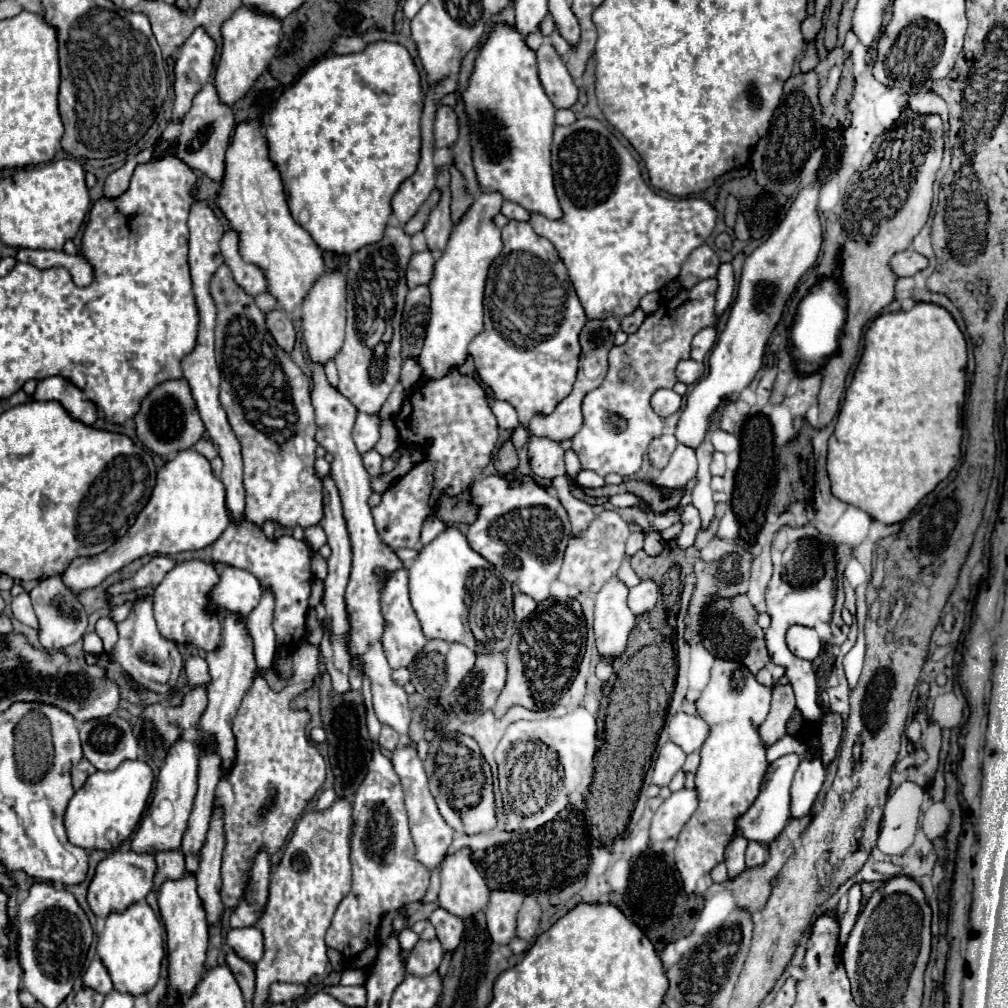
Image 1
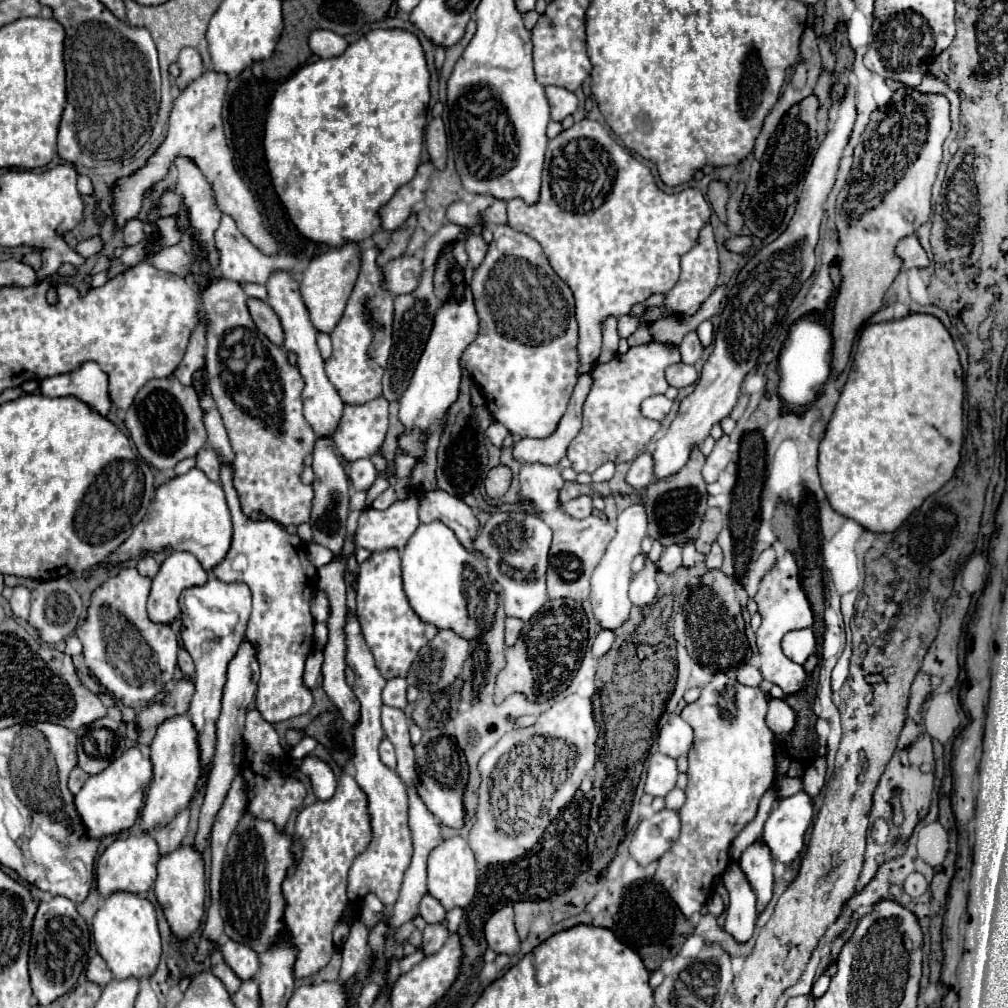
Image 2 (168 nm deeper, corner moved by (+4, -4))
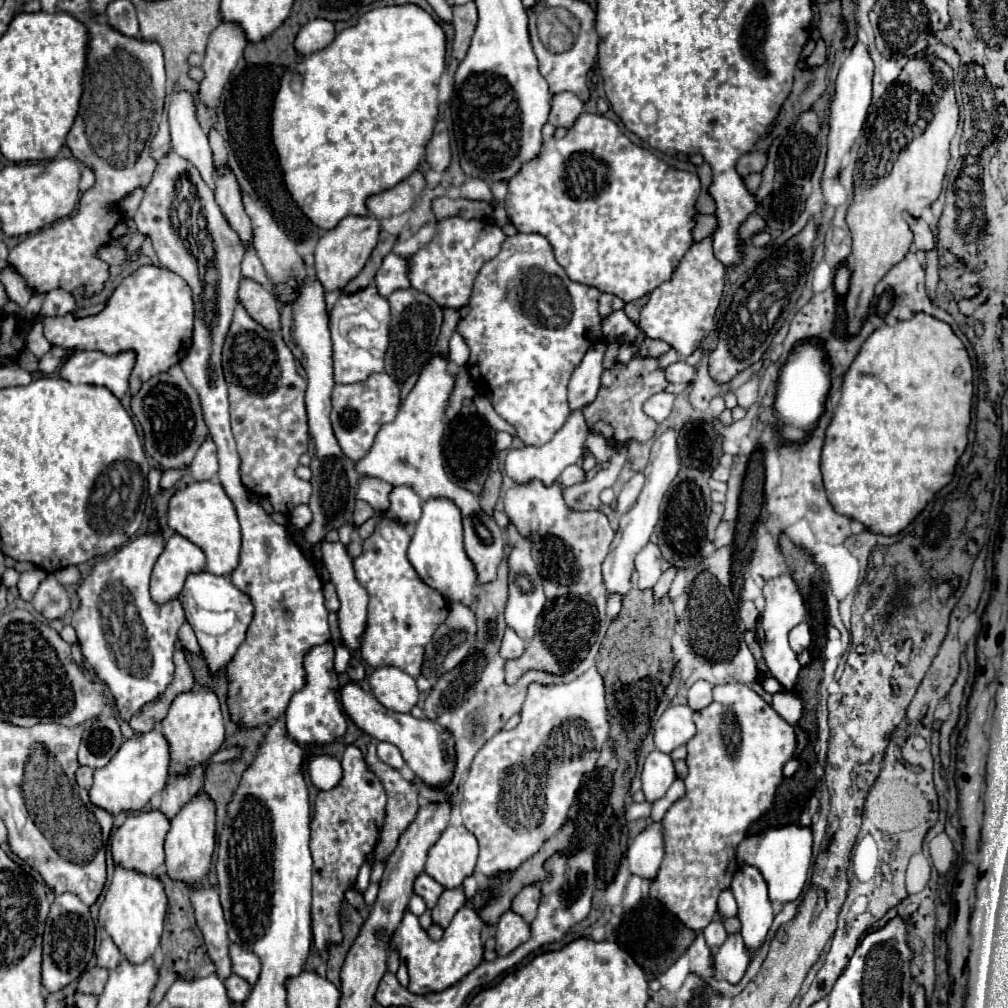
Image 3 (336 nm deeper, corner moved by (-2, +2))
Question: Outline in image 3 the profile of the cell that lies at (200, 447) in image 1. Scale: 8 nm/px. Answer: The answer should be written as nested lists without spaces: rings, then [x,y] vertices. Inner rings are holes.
[[[178,467],[178,469],[170,469],[170,471],[164,471],[162,473],[162,481],[160,481],[160,487],[162,489],[168,489],[172,487],[178,479],[182,479],[184,475],[190,473],[190,467]]]

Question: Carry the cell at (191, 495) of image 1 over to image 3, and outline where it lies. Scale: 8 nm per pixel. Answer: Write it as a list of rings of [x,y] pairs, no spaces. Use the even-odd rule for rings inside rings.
[[[196,481],[178,489],[168,503],[168,527],[204,551],[206,571],[214,575],[230,575],[236,569],[240,553],[240,525],[234,505],[220,483]]]

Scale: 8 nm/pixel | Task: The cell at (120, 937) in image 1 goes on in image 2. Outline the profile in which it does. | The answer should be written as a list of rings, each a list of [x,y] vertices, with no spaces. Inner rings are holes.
[[[116,891],[106,897],[92,921],[94,941],[98,953],[108,961],[116,979],[152,975],[160,961],[160,933],[156,923],[156,907],[136,893]]]

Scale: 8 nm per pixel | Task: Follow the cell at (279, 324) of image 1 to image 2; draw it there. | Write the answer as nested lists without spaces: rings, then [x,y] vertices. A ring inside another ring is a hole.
[[[248,299],[248,311],[252,321],[256,323],[256,327],[274,343],[274,345],[282,345],[284,343],[284,331],[280,325],[278,315],[272,311],[272,307],[266,301],[260,299]]]

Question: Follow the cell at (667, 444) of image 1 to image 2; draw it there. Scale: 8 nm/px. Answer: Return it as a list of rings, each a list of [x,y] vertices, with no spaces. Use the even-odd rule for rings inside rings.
[[[652,451],[642,453],[640,457],[634,459],[628,475],[626,475],[626,483],[634,489],[640,491],[644,489],[648,483],[652,481]]]

